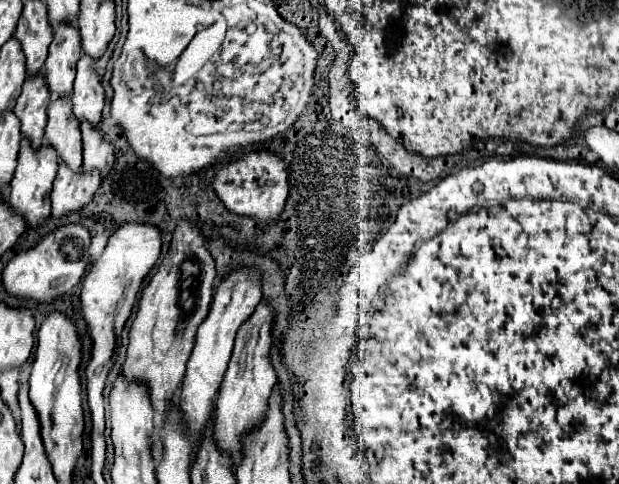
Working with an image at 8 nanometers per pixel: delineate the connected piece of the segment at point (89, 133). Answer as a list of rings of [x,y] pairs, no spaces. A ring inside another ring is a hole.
[[[84,123],[82,127],[82,155],[84,155],[84,165],[82,171],[98,171],[102,177],[106,177],[114,165],[114,151],[112,145],[102,141],[102,135],[98,127],[90,127]]]

